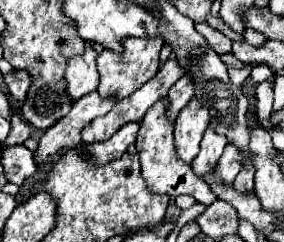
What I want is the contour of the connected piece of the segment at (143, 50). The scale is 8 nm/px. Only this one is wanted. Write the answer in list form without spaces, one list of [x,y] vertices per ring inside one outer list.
[[[131,37],[131,39],[125,39],[125,53],[123,55],[117,55],[115,51],[105,49],[97,57],[97,69],[101,75],[97,93],[101,95],[101,99],[107,99],[107,97],[125,99],[133,91],[137,91],[143,83],[147,83],[151,77],[155,77],[155,73],[159,69],[161,47],[163,47],[161,39],[135,39],[135,37]]]

